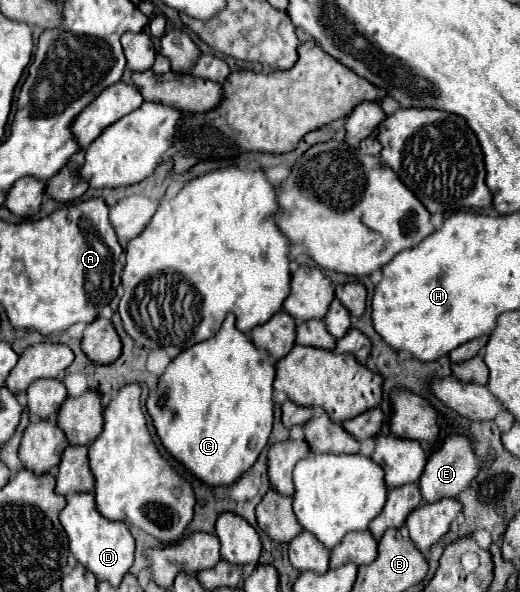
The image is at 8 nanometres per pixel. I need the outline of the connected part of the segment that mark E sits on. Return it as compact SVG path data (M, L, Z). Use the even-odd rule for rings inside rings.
M450 433L446 435L444 443L428 457L424 473L420 477L420 491L426 503L434 503L442 497L456 497L458 493L462 493L464 489L470 487L470 483L476 479L480 469L480 457L476 457L472 439L464 433Z

